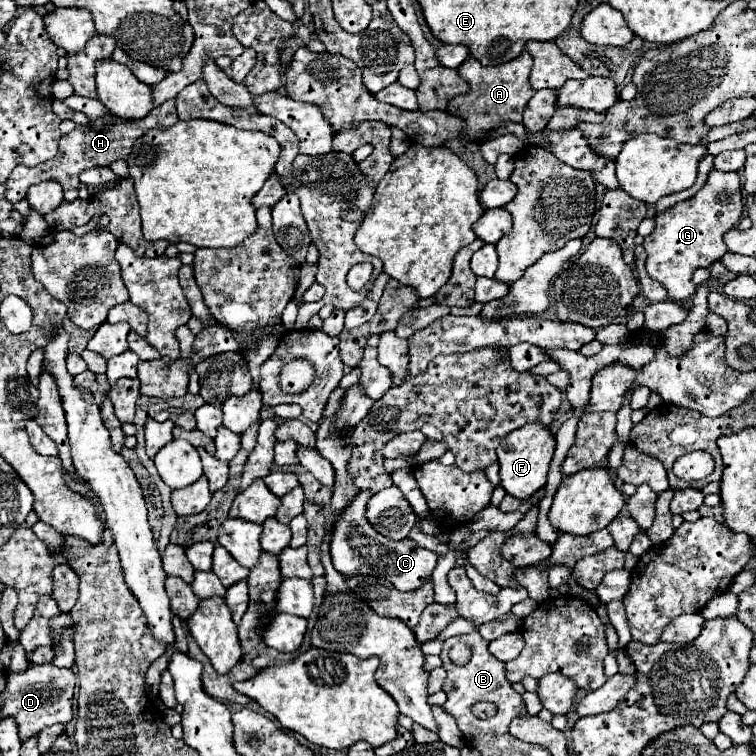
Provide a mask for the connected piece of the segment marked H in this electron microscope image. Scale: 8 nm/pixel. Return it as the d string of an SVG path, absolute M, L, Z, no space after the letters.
M111 113L99 117L97 121L91 121L89 125L75 127L71 133L61 137L59 153L51 161L45 161L37 167L17 167L17 169L13 169L13 173L9 175L9 183L5 183L5 187L7 187L5 197L7 197L7 201L17 203L25 197L25 193L31 185L35 185L39 181L45 181L45 179L55 179L55 181L61 183L61 187L65 191L65 199L73 201L73 199L77 199L77 193L79 193L79 187L81 187L81 181L79 181L81 171L91 169L91 167L107 167L113 161L127 159L127 155L133 147L133 141L139 139L141 135L143 135L141 121L125 121L125 119L119 119Z

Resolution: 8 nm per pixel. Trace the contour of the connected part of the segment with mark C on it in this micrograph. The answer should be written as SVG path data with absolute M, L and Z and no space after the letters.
M361 489L353 501L349 503L349 507L345 507L341 511L341 515L335 521L335 527L331 531L331 543L329 543L329 553L331 553L331 561L333 567L341 573L341 575L375 575L375 577L387 577L399 591L413 591L419 589L421 583L431 575L435 563L437 563L437 555L433 551L427 551L423 547L419 547L415 541L411 539L403 539L403 541L393 541L387 539L383 535L379 535L367 521L365 517L365 509L369 499L373 497L373 491Z

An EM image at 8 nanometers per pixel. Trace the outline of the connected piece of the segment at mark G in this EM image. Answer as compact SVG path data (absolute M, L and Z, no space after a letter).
M713 169L709 173L707 185L691 199L677 203L655 215L655 231L645 237L643 249L647 253L647 273L657 279L667 289L671 301L685 301L695 293L691 283L691 273L697 267L709 267L713 261L727 253L723 235L737 227L743 213L741 203L741 183L737 173L723 173Z

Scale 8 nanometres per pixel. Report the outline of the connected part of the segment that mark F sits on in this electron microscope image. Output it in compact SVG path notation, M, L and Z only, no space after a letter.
M539 421L523 425L521 429L515 429L509 435L505 435L499 449L497 449L499 465L501 465L499 475L501 475L503 489L517 499L527 499L535 491L545 487L549 463L553 459L553 451L555 451L555 435L551 433L551 429L543 427Z

